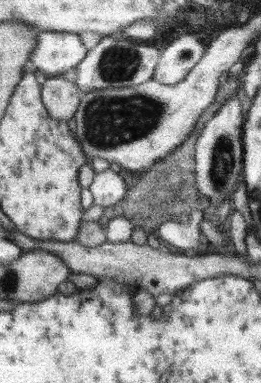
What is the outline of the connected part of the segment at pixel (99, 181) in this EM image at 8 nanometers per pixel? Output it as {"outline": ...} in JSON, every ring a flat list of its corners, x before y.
{"outline":[[109,168,103,172,94,173,92,183,88,188,93,198,92,203,103,208,121,200,126,189,123,179]]}

